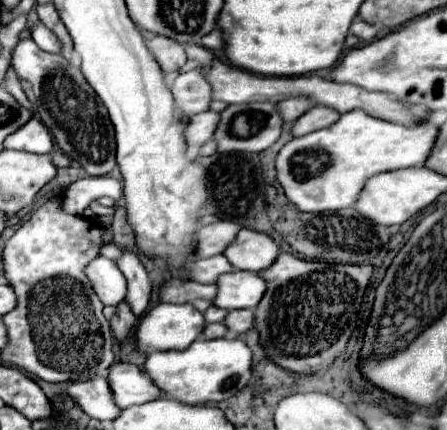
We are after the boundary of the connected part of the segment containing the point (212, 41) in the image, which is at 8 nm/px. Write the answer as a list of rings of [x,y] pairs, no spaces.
[[[213,30],[209,32],[205,38],[201,38],[201,44],[209,50],[219,50],[223,46],[223,40],[221,40],[221,30]]]

